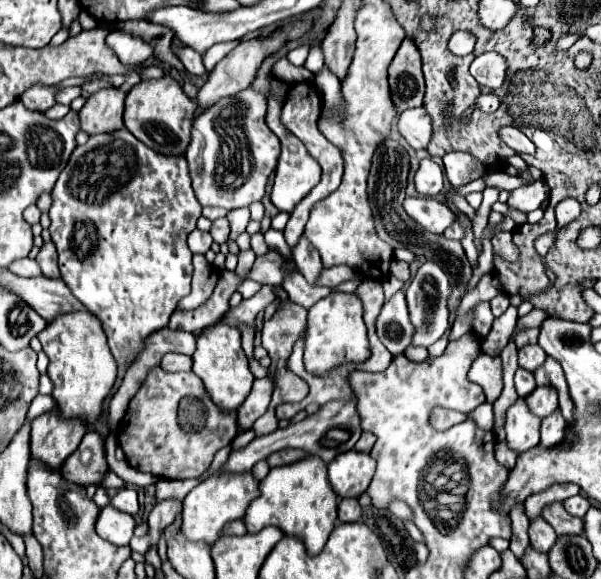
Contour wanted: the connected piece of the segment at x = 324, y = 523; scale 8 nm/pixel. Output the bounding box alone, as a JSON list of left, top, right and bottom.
[243,455,339,557]

